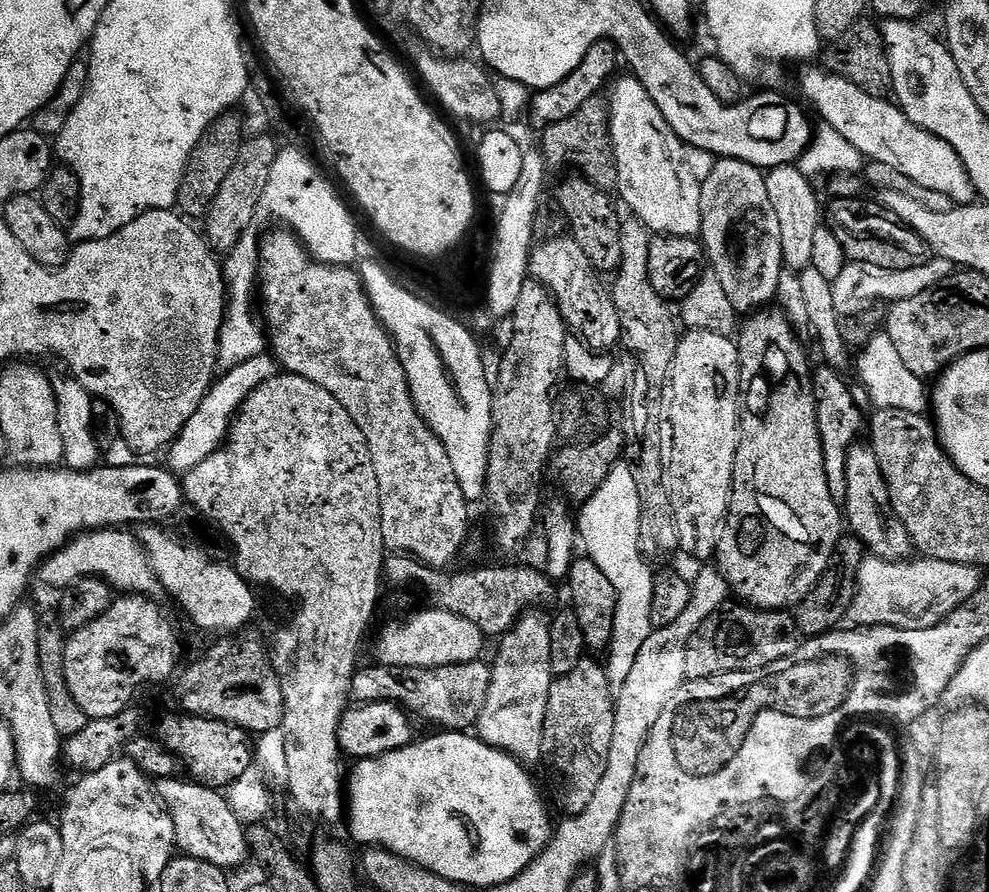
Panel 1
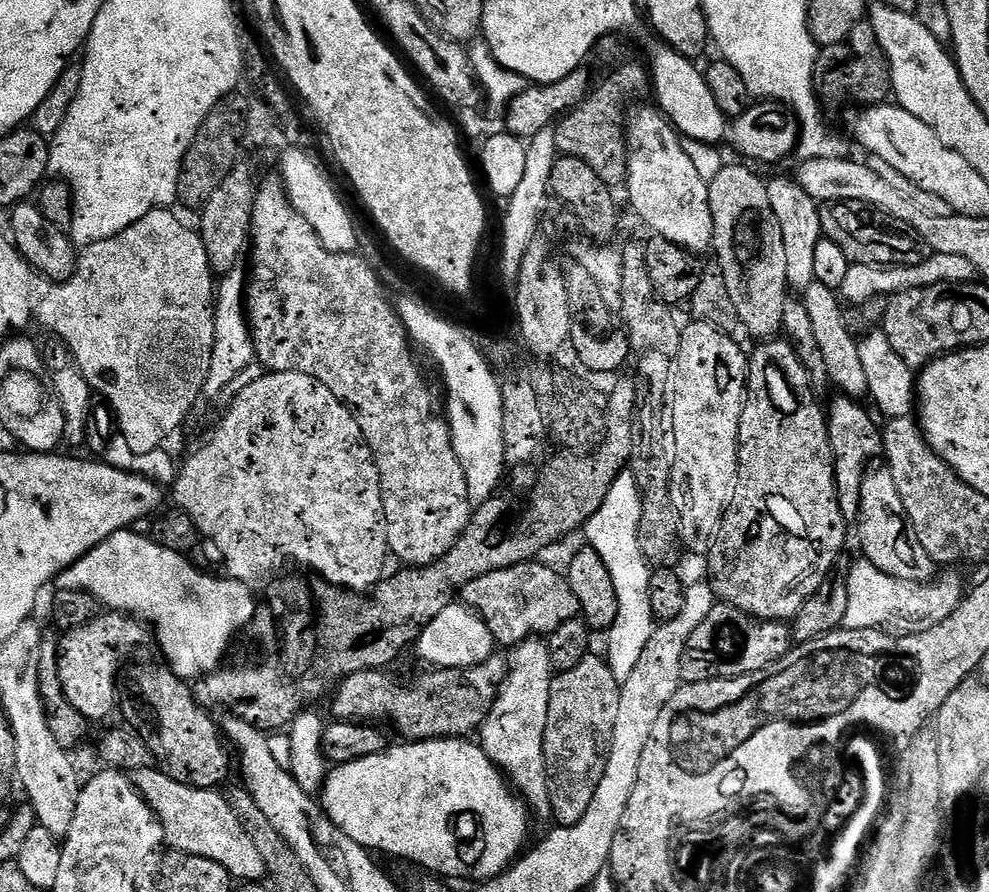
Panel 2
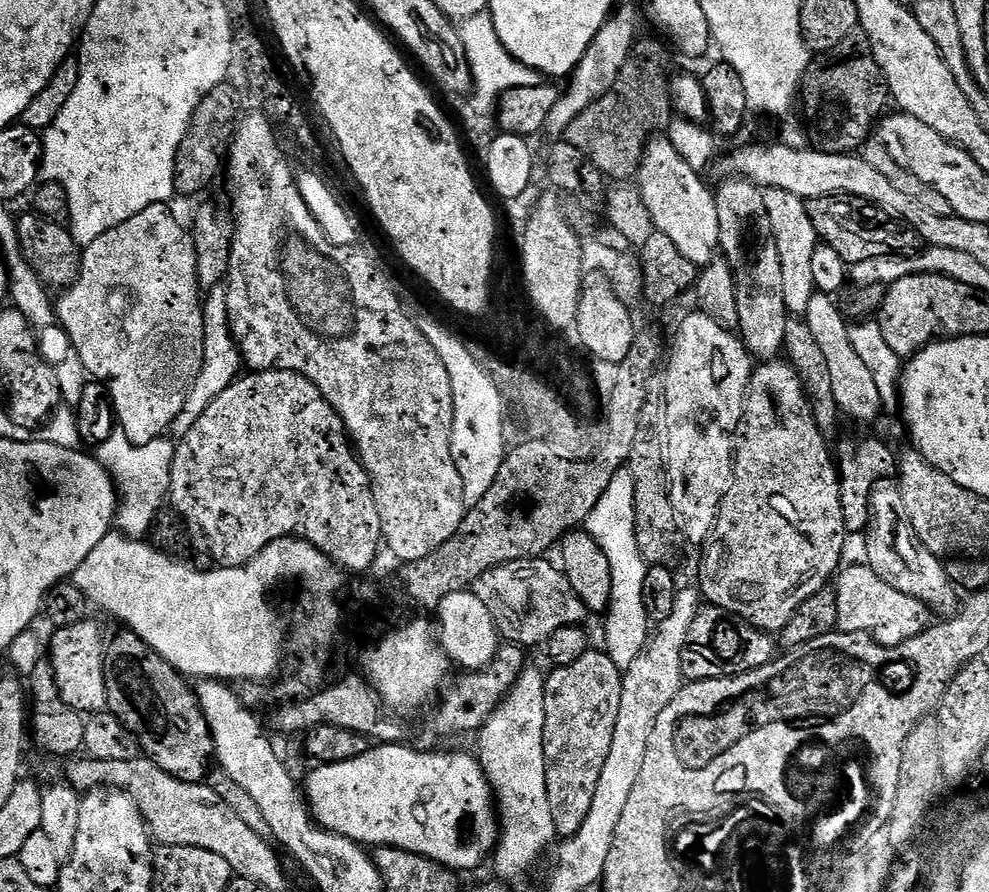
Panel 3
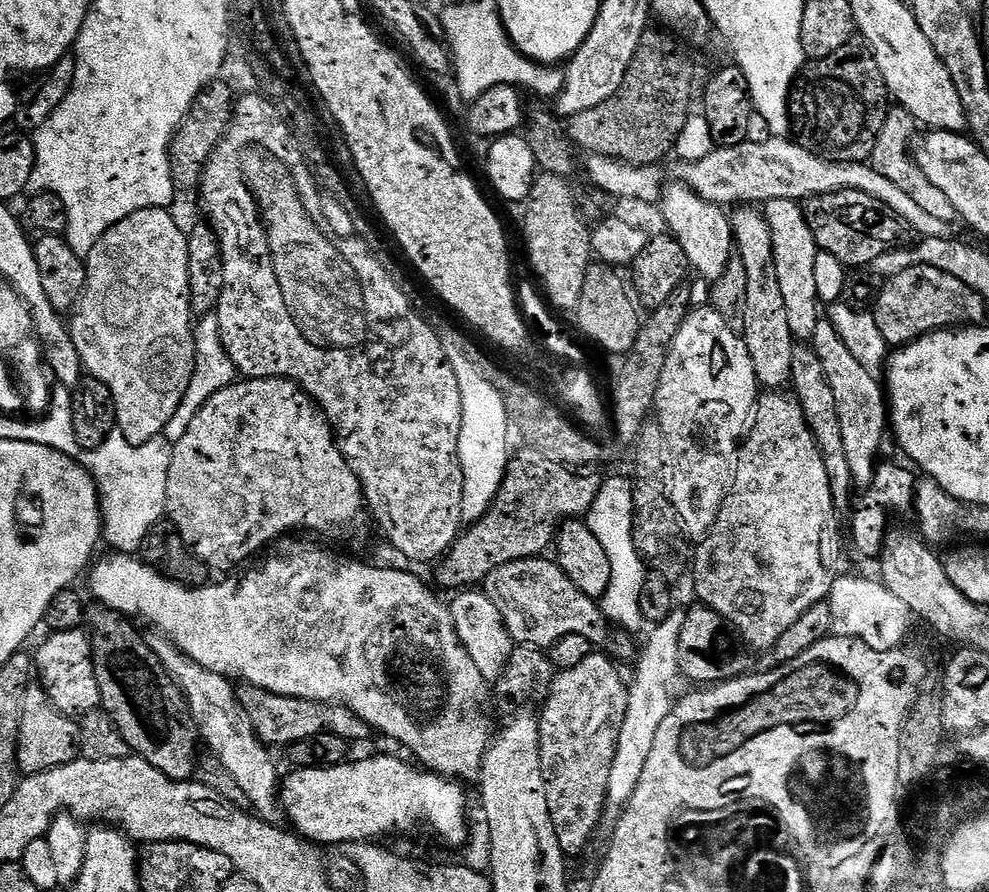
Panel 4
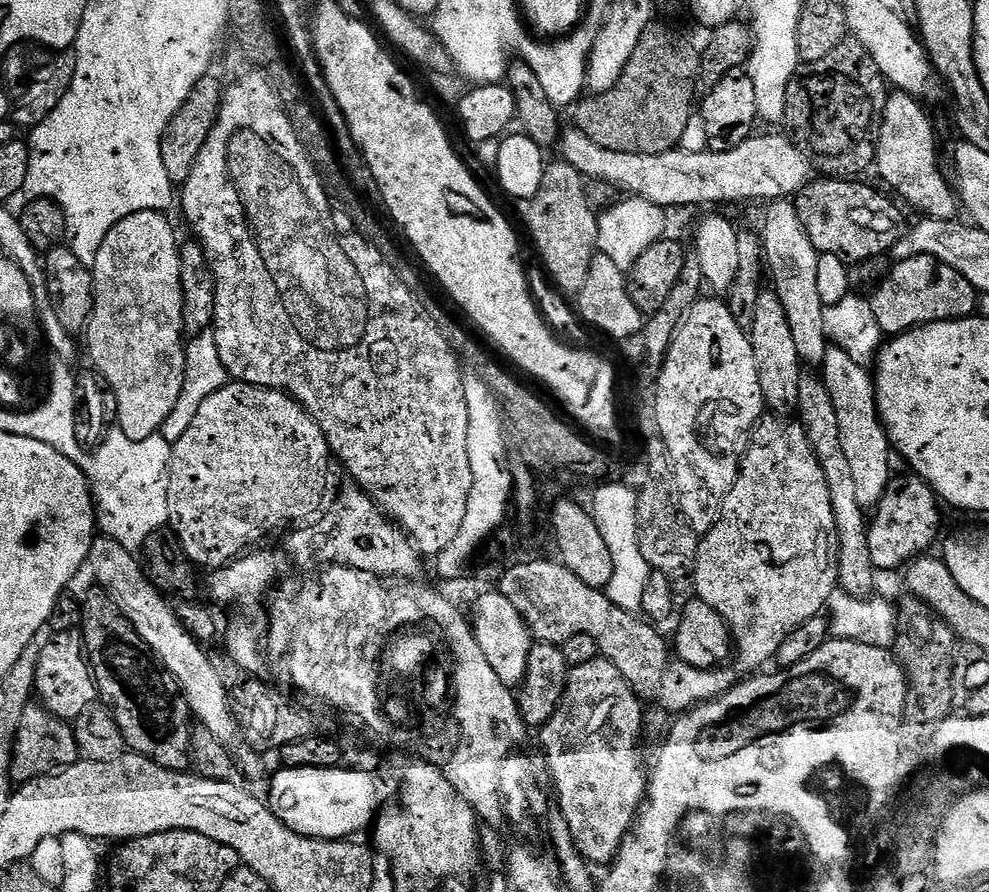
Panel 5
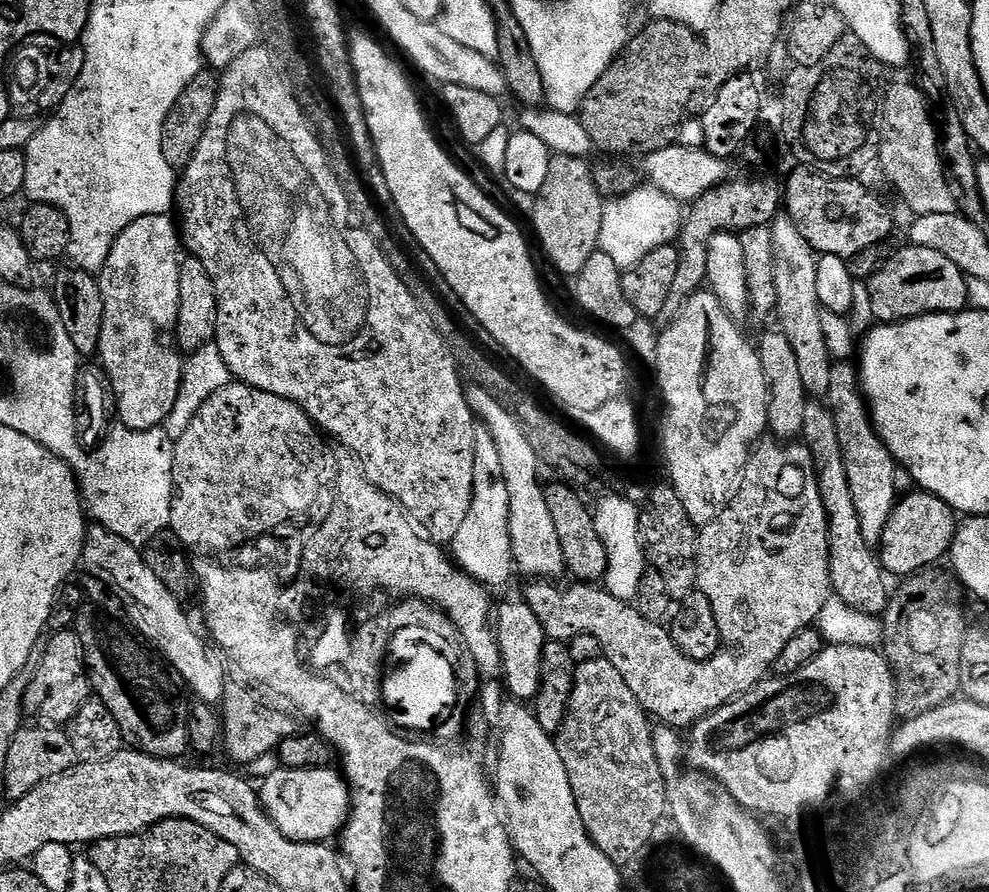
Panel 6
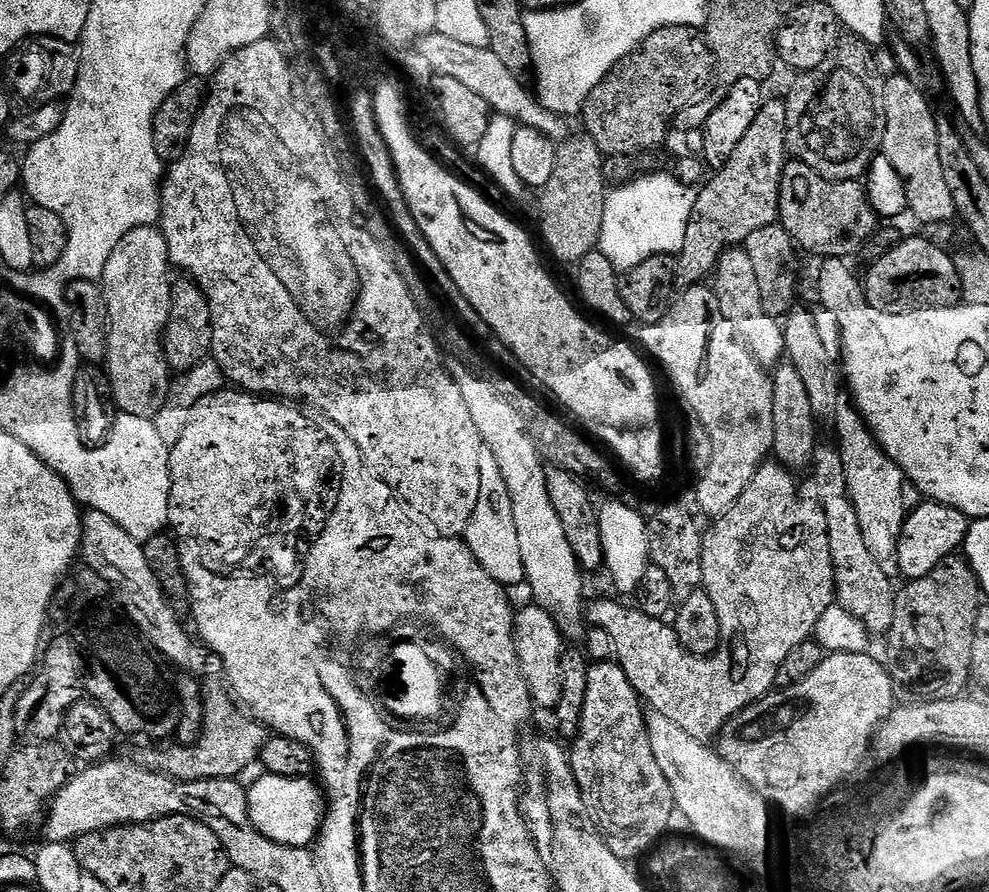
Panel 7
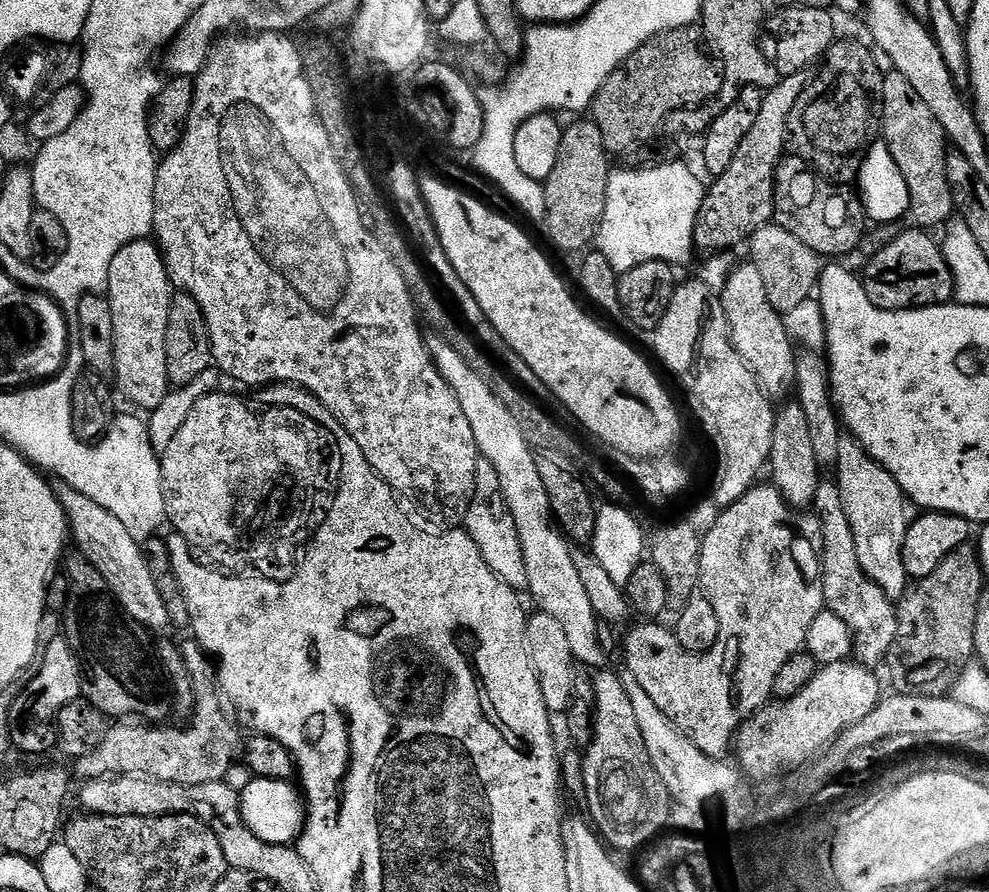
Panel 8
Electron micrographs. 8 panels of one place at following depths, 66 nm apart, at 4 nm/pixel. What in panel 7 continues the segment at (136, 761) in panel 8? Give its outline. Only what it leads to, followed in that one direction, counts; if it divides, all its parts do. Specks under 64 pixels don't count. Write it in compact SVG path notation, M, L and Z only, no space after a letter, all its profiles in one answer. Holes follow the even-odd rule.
M204 680L204 729L194 744L168 742L163 746L148 746L139 763L173 780L231 780L260 759L262 746L270 732L255 716L249 714L233 697L223 683Z

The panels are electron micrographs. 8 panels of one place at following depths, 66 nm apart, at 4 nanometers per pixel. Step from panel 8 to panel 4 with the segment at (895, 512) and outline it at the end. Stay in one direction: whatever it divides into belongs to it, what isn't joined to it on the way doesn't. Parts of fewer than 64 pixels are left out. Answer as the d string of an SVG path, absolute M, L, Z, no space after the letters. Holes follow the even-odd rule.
M820 319L810 343L826 370L826 378L830 381L834 393L834 403L842 425L842 443L846 450L846 462L850 466L852 483L856 486L860 484L867 486L872 483L878 461L881 459L879 456L880 447L884 444L884 432L886 436L890 428L885 385L855 360L854 354L850 354L846 342L842 342L838 330L834 330L828 319Z

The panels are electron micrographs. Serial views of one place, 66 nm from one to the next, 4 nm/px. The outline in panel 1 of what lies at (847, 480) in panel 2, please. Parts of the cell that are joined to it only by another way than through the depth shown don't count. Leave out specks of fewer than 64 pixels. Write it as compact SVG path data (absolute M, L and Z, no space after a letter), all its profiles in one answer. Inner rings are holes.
M827 366L817 367L814 372L814 384L818 389L816 401L816 417L820 441L824 451L824 465L826 466L826 482L830 482L830 494L834 502L844 505L846 502L846 468L848 452L853 444L861 439L860 431L866 428L866 412L856 405L856 396L852 388L843 380L841 373L835 368Z

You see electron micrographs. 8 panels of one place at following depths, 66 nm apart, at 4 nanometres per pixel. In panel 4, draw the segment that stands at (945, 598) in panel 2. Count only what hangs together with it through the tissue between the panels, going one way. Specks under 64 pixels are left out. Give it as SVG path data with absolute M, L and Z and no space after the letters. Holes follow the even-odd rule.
M837 575L826 603L834 617L832 635L854 638L866 642L870 650L894 652L908 636L914 617L912 612L879 579L867 580L864 576Z

